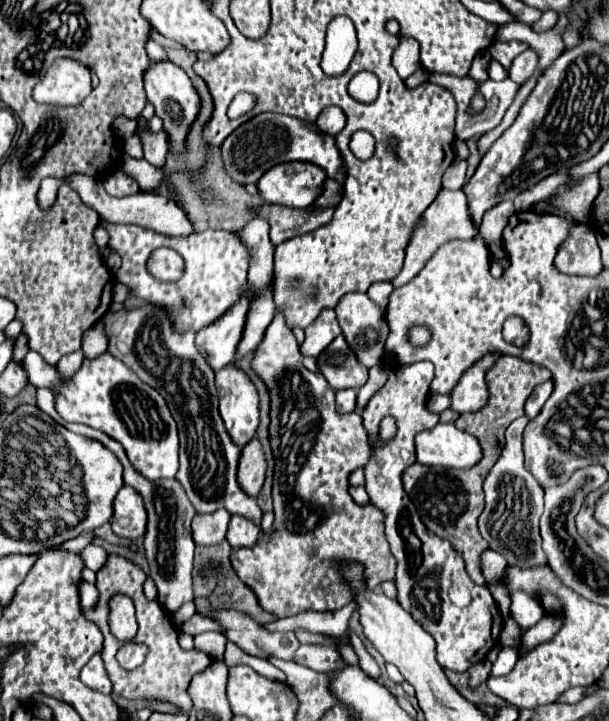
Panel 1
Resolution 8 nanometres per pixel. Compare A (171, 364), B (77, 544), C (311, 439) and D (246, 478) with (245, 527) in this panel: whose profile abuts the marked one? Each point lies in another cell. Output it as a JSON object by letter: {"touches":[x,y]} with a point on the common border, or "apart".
{"A":{"touches":[247,520]},"B":"apart","C":{"touches":[246,547]},"D":"apart"}

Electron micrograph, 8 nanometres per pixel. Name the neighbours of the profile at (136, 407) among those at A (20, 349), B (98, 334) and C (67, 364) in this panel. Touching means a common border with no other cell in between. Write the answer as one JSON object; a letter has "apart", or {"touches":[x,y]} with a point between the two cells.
{"A":{"touches":[25,356]},"B":{"touches":[96,357]},"C":{"touches":[76,373]}}

